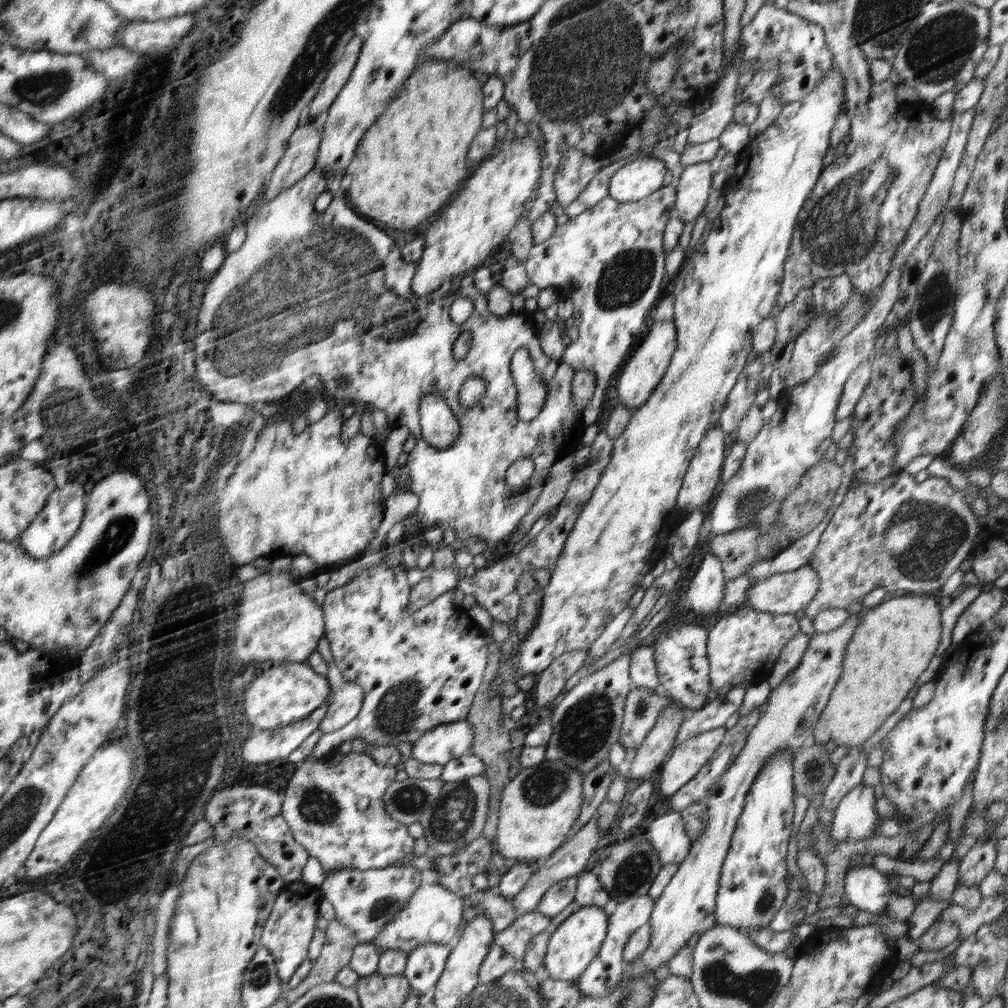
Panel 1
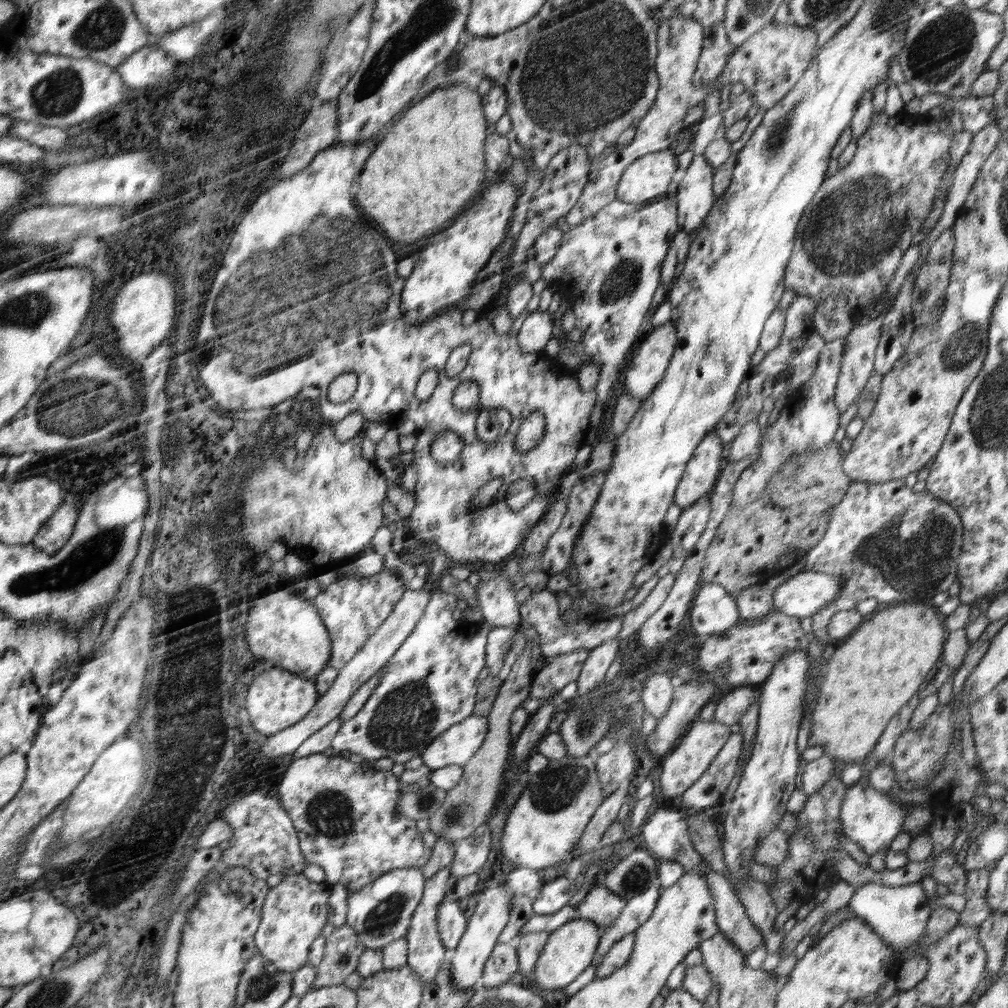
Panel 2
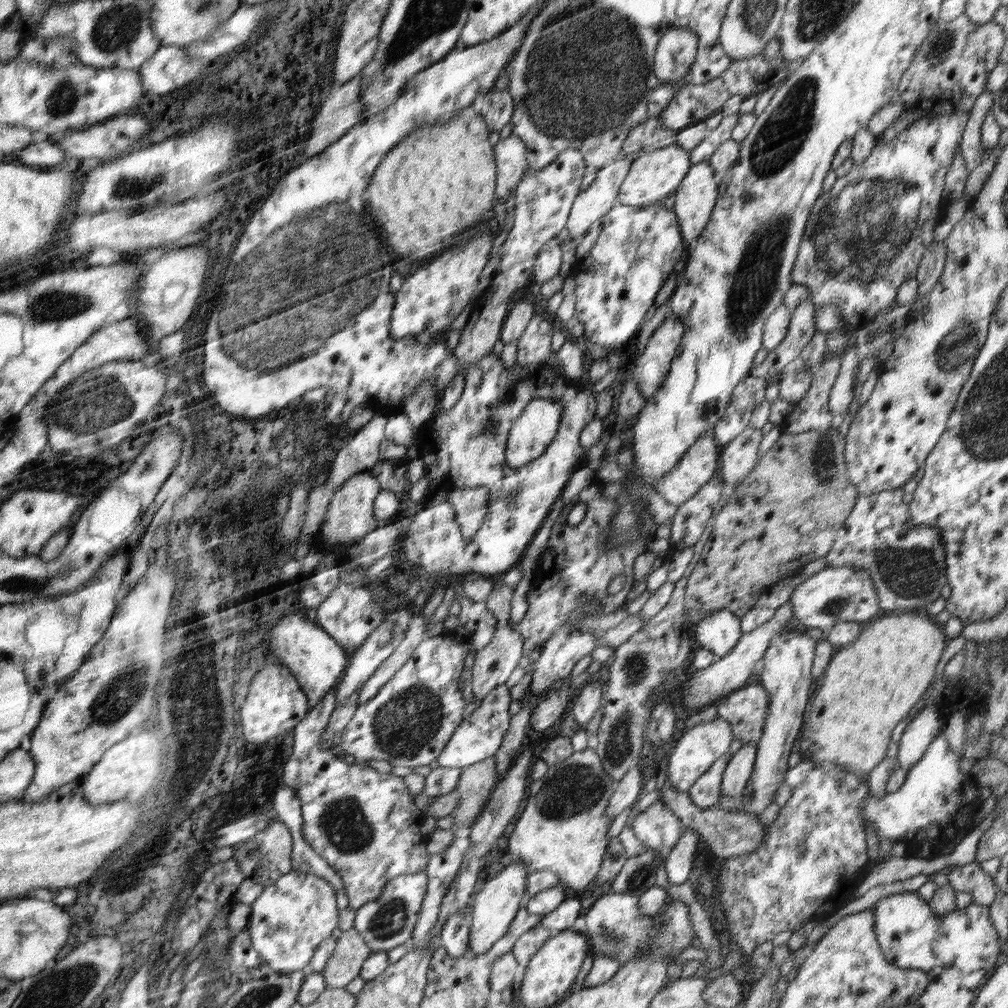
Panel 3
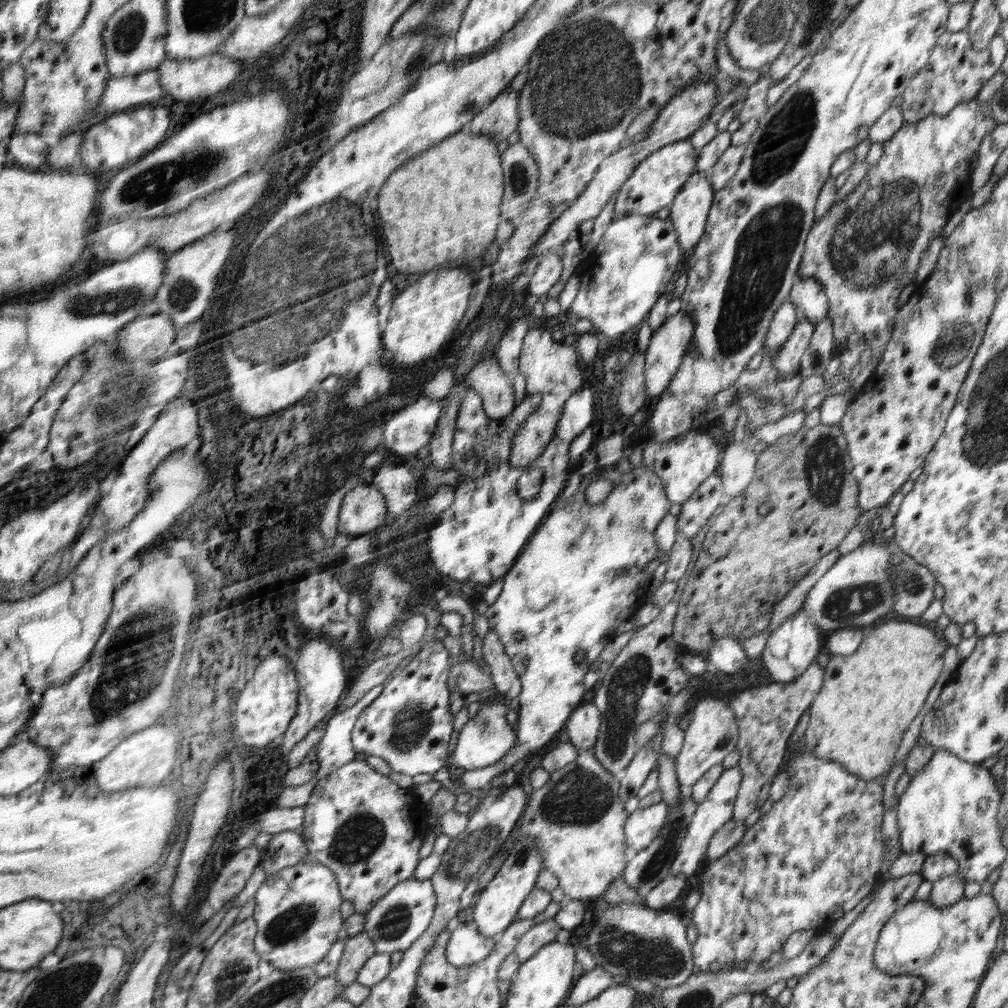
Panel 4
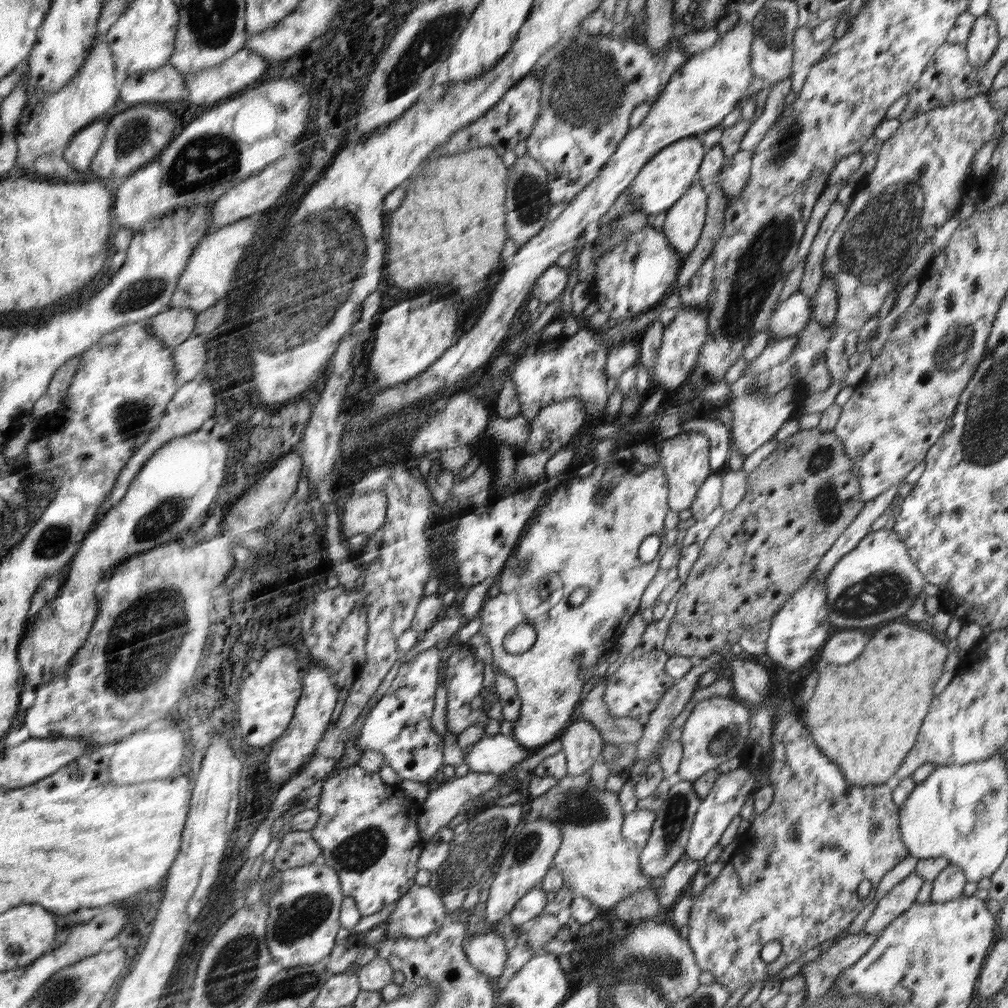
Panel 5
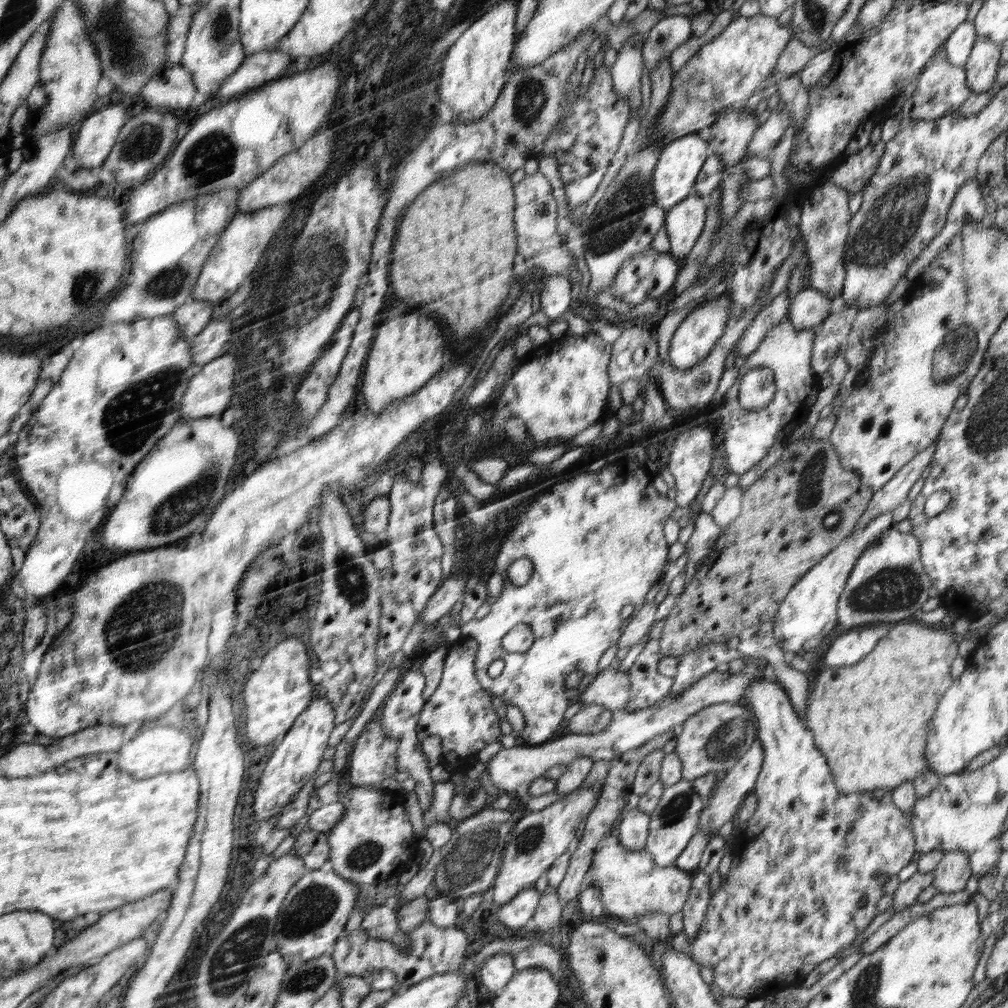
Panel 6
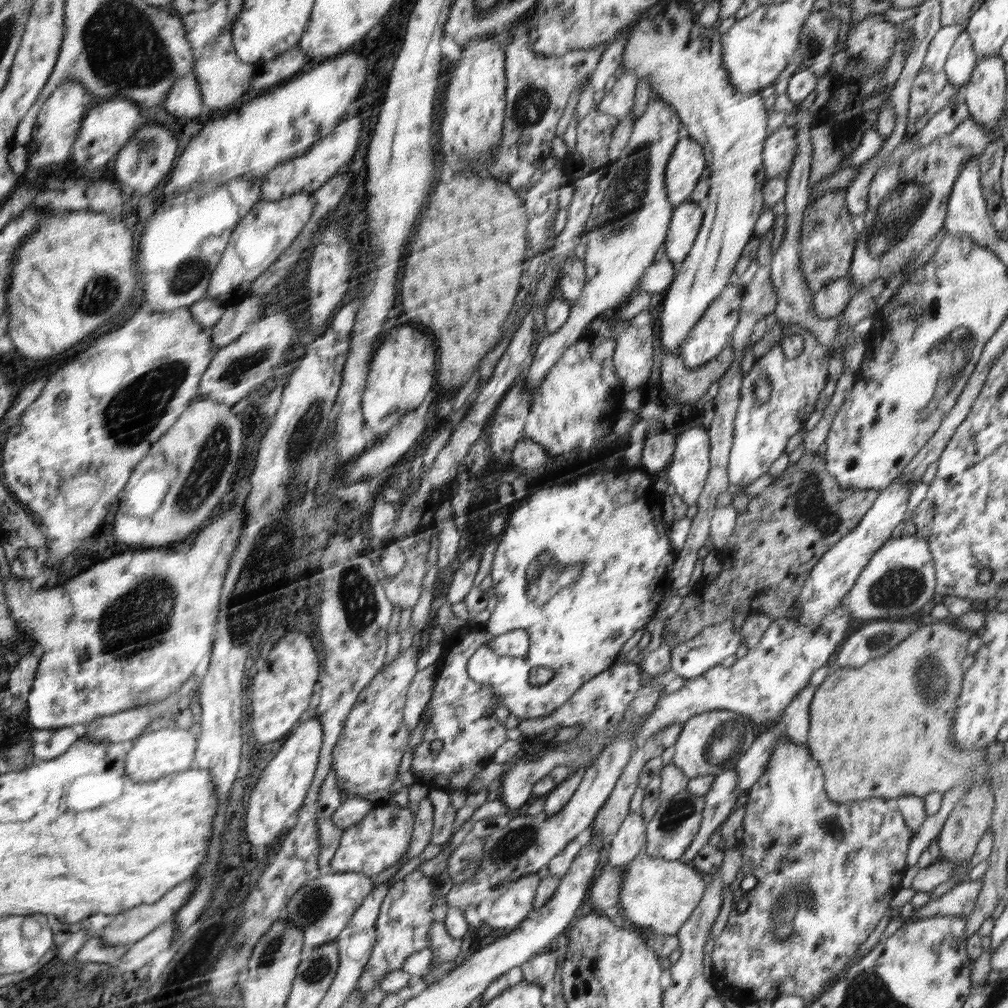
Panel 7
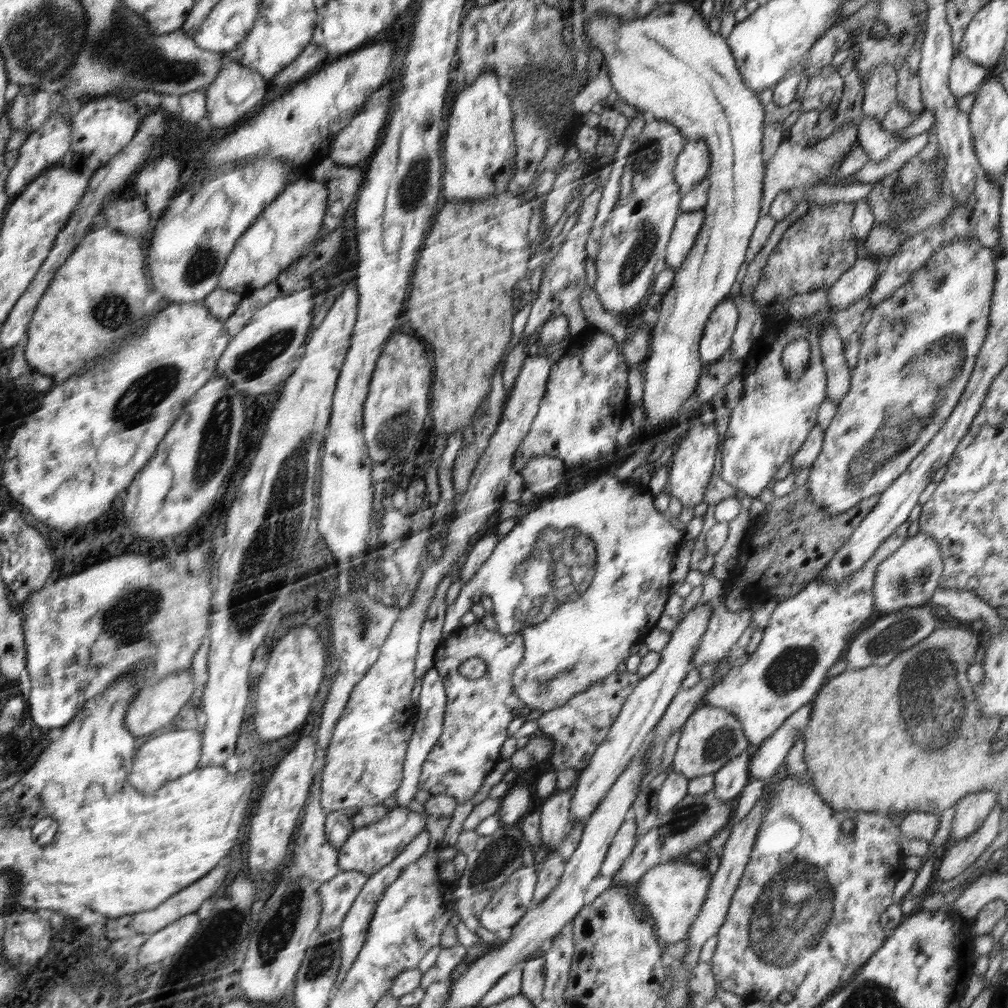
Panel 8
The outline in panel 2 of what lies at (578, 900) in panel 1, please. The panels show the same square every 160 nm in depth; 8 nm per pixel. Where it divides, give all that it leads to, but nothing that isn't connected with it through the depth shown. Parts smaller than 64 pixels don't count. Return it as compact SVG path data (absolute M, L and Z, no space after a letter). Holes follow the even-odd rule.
M596 885L584 896L584 901L575 907L575 917L587 918L599 927L608 927L620 916L626 903L627 900L611 890Z

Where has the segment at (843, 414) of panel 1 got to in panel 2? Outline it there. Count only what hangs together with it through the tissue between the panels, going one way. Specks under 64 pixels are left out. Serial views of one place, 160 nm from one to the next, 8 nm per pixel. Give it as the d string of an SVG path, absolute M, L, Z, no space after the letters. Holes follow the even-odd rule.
M887 298L885 302L885 309L877 318L871 320L868 324L861 325L855 319L853 322L852 330L848 332L847 336L844 339L844 354L842 354L840 372L837 378L834 393L835 405L840 413L844 412L854 401L854 399L858 397L860 392L863 390L868 378L871 376L872 371L874 370L873 362L875 359L877 338L879 338L880 333L883 330L881 328L882 322L884 320L884 316L886 316L886 313L889 310L889 304L893 304L889 298Z

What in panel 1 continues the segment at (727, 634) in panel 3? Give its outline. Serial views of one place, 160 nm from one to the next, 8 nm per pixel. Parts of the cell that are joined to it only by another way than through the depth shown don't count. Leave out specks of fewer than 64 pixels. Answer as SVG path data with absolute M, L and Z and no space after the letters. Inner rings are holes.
M709 551L688 584L687 606L696 616L714 616L724 598L724 582L722 562Z

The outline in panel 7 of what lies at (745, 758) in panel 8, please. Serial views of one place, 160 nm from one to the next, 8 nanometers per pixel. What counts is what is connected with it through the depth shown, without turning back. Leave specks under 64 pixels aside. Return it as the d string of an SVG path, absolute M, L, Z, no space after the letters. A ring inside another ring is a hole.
M732 769L715 775L712 787L704 798L703 819L697 837L679 858L683 863L692 863L699 854L699 848L708 842L710 835L716 832L716 828L733 813L743 800L744 795L738 790L737 772Z

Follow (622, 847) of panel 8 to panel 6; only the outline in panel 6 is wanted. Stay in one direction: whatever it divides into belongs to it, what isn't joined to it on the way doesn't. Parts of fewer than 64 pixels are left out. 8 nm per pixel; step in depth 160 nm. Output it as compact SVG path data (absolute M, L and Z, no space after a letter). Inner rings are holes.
M638 807L627 809L615 826L619 843L630 852L642 851L649 835L649 814Z

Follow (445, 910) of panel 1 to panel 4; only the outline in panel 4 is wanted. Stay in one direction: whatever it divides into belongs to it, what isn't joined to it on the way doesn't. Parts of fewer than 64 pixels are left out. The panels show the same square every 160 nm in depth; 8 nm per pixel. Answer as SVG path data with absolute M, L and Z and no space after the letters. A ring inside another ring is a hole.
M474 921L466 924L455 922L446 947L447 960L457 967L476 964L493 952L503 934L504 931L488 938L479 933Z

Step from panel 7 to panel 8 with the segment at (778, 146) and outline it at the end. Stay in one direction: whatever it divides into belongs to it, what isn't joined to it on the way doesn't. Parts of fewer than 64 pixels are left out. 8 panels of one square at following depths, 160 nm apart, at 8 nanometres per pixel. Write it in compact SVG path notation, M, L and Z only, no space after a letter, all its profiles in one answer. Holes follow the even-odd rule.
M852 121L840 124L827 138L812 146L790 143L785 136L774 155L769 158L765 168L763 197L759 208L760 217L769 214L772 201L782 191L789 191L791 188L806 186L806 184L826 184L825 180L830 177L830 173L836 173L836 170L840 169L840 163L848 156L855 142L857 142L857 126Z

